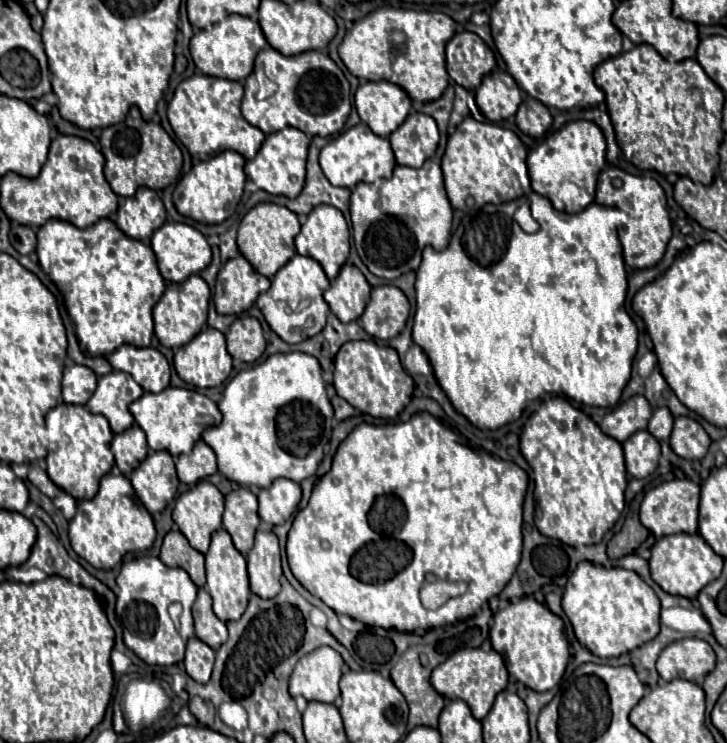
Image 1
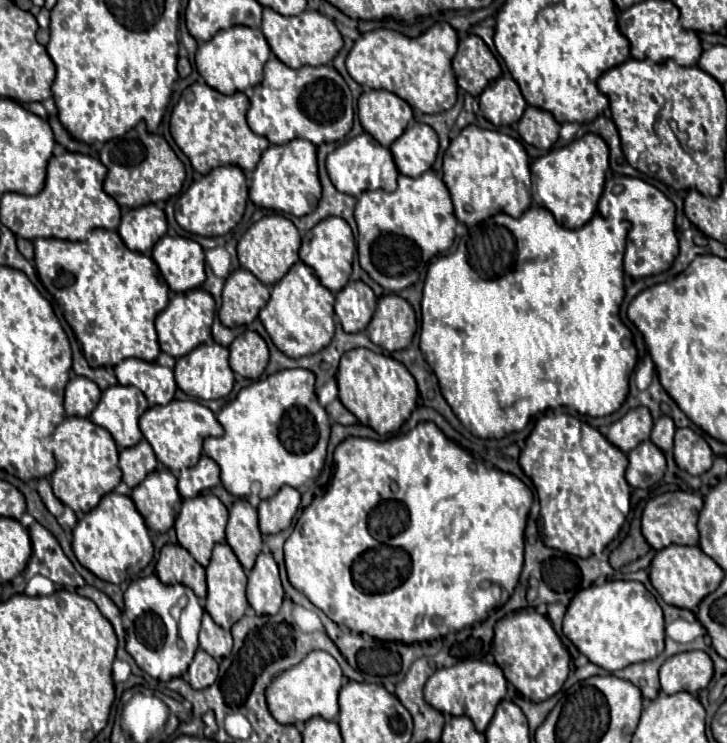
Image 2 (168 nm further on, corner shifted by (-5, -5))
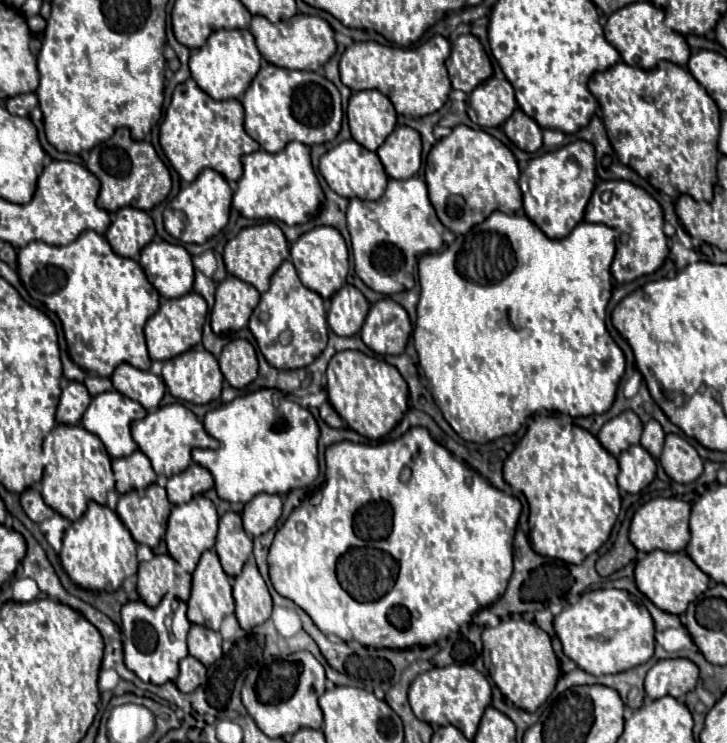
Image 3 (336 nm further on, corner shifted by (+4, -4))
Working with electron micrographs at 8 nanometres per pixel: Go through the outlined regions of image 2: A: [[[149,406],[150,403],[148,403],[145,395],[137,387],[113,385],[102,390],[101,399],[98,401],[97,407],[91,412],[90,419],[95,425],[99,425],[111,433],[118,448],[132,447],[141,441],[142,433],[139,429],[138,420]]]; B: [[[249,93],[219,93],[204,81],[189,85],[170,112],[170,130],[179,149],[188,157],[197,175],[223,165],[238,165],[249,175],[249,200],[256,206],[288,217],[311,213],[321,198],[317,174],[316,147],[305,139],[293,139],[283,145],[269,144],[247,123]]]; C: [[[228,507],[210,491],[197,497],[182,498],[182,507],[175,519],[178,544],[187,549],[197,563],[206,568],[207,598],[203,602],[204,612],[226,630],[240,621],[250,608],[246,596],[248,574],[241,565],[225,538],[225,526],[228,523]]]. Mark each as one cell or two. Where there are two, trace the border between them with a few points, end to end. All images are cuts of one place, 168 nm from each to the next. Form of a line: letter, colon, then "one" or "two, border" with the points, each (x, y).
A: one
B: two, border (270, 144), (260, 155), (256, 167), (249, 173)
C: two, border (224, 542), (218, 542), (212, 548), (206, 567)

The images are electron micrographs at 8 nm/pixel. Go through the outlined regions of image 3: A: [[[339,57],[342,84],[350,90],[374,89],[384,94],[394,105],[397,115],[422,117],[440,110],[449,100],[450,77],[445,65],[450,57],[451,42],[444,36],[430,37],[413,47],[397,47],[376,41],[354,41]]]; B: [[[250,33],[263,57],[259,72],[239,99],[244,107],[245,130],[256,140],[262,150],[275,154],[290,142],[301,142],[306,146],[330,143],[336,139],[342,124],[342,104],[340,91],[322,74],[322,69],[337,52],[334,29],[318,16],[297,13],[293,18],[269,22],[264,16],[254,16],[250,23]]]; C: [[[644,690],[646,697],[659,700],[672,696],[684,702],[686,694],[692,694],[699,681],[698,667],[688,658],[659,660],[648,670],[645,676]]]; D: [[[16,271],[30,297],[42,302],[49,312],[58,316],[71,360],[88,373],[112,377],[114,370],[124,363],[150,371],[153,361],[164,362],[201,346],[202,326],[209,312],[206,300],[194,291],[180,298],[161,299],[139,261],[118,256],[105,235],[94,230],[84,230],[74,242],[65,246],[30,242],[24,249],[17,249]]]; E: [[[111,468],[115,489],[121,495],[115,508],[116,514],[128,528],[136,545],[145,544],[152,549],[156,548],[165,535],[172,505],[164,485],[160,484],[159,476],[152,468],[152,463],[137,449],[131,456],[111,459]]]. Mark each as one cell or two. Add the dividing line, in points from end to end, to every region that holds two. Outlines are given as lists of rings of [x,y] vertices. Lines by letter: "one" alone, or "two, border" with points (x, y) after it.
A: one
B: two, border (263, 61), (266, 60), (269, 63), (288, 69), (321, 72)
C: one
D: two, border (161, 299), (157, 309), (143, 326), (147, 354), (153, 360)
E: two, border (158, 482), (149, 484), (141, 490), (133, 489), (121, 495)

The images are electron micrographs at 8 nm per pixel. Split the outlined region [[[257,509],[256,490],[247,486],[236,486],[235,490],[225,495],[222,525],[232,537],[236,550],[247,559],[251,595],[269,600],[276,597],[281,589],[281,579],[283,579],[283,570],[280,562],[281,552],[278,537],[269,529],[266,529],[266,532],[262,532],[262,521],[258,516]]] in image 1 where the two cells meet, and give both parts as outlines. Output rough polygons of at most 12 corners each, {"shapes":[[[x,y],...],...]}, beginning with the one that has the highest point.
{"shapes":[[[236,486],[225,495],[222,525],[245,558],[254,545],[256,490]],[[257,529],[247,554],[251,595],[269,600],[281,589],[278,537]]]}

